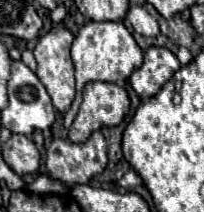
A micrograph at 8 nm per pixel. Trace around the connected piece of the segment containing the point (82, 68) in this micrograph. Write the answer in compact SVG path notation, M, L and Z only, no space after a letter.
M88 21L76 33L76 39L72 43L72 61L76 69L76 95L69 111L64 115L63 124L66 129L70 128L79 111L82 103L82 87L88 81L116 83L118 79L128 79L130 73L142 65L142 49L134 41L132 33L124 27L124 23Z

